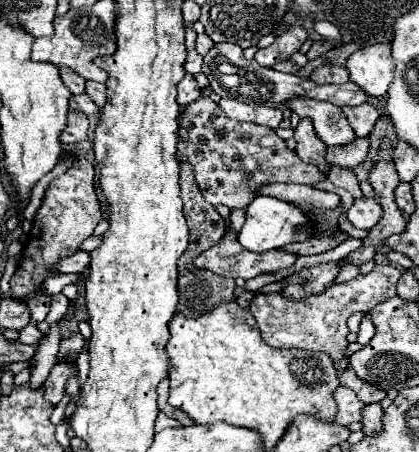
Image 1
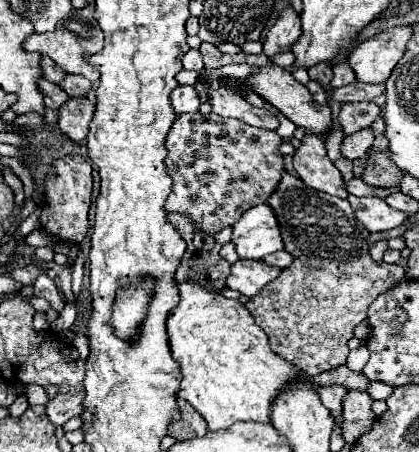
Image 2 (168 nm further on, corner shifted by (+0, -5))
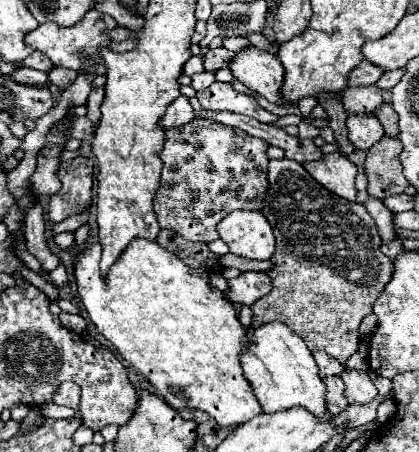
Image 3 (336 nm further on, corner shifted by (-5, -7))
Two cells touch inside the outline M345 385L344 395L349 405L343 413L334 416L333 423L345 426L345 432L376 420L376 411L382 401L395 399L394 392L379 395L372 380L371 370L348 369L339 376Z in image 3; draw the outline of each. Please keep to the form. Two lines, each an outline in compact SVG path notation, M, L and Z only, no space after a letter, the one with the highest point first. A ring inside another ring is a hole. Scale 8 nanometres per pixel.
M348 369L339 376L345 385L344 395L349 404L366 404L378 394L371 370Z
M394 392L388 393L388 395L376 395L366 404L349 404L343 413L334 416L333 423L345 426L345 432L349 432L361 425L367 425L376 420L378 406L386 399L394 400Z

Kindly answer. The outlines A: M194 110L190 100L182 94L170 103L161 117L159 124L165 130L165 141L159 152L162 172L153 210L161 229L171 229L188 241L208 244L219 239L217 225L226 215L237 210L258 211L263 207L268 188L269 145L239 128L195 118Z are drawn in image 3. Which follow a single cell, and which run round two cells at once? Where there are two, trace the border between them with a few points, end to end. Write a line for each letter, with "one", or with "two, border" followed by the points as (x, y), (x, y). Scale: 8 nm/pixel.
A: two, border (194, 118), (179, 126), (173, 126), (165, 130)

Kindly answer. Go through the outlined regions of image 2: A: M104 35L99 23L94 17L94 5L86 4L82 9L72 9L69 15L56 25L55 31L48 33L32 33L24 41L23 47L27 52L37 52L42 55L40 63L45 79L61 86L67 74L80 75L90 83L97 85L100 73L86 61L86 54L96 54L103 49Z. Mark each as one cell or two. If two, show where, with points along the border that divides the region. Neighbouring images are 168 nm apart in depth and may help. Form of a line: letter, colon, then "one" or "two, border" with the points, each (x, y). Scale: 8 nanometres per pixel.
A: two, border (42, 56), (46, 55), (52, 58), (67, 73)

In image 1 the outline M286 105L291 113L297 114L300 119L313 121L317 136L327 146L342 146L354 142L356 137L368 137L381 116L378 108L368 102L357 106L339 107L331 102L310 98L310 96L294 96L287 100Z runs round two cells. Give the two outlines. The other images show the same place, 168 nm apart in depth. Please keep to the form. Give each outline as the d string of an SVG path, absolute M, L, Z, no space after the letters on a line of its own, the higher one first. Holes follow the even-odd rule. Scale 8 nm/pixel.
M294 96L286 105L300 119L313 121L315 132L325 145L342 146L354 142L355 133L343 115L342 107L310 96Z
M368 102L357 106L342 107L342 111L356 137L368 137L381 116L378 108Z

